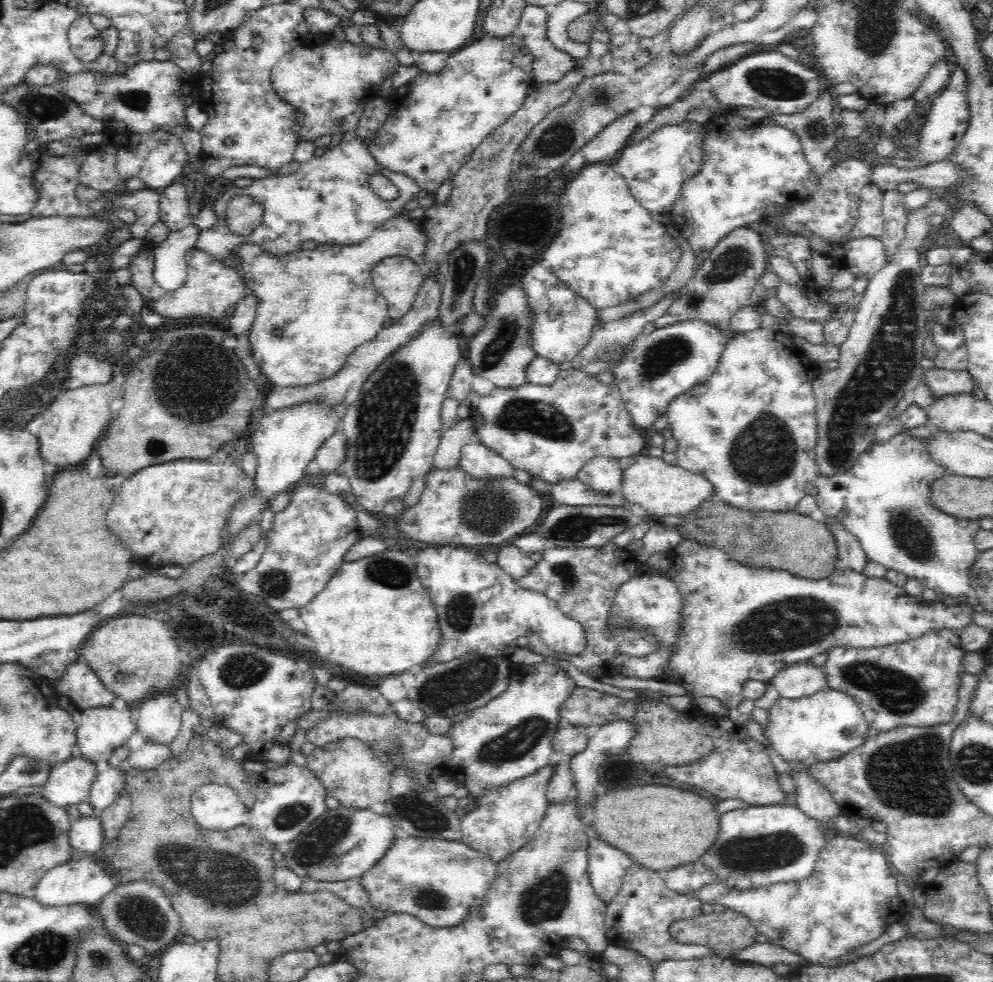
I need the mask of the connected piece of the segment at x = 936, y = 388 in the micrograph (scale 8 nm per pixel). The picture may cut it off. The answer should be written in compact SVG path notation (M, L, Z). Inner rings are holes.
M933 367L925 372L929 390L936 399L957 393L975 394L975 387L967 369Z

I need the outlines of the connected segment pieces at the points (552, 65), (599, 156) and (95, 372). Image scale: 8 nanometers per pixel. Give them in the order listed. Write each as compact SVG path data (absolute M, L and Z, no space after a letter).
M526 5L518 26L514 33L524 39L524 43L534 54L534 78L535 82L548 86L548 84L559 83L568 72L575 70L576 60L568 53L559 51L546 36L547 14L539 6Z
M624 114L618 120L608 124L596 138L586 144L580 154L586 164L611 165L629 146L631 136L640 126L634 121L634 115Z
M78 352L69 368L70 380L79 387L108 385L112 381L112 365L90 352Z

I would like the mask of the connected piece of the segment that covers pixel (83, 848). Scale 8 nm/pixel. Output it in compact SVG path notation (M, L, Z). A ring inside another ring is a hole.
M95 816L72 820L69 839L77 855L85 855L90 858L92 858L92 854L102 852L102 847L107 841L101 819Z

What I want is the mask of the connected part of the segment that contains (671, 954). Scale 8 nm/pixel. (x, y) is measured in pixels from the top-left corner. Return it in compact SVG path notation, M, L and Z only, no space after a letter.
M633 863L624 878L622 888L607 904L605 912L608 945L637 952L655 964L663 960L692 960L714 955L699 945L679 944L670 935L669 928L679 920L688 920L701 914L701 902L691 894L670 890L660 873Z

